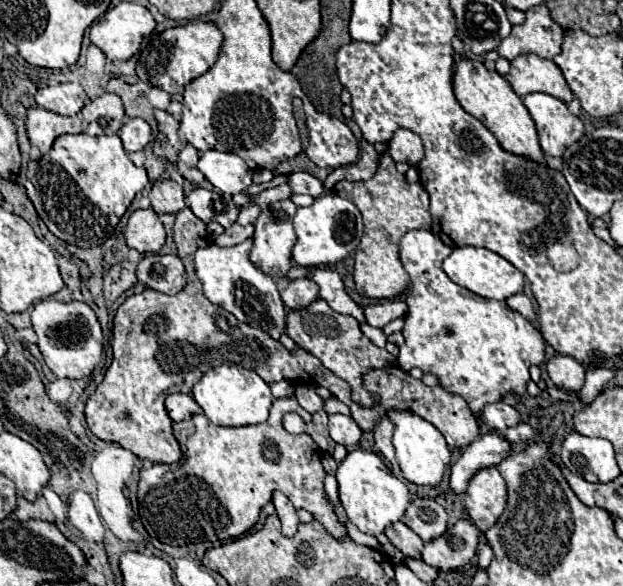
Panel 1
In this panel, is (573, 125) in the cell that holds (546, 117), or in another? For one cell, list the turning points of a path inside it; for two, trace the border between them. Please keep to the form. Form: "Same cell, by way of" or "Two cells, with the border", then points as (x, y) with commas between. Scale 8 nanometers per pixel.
Same cell, by way of (559, 118)

